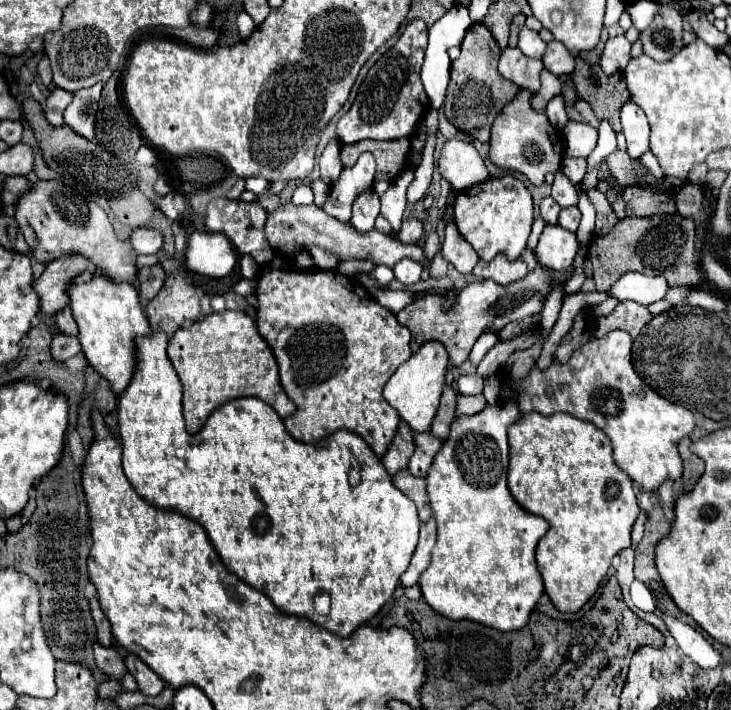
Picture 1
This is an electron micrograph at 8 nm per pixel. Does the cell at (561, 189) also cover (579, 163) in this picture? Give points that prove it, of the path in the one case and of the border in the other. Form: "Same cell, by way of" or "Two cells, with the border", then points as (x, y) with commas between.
Two cells, with the border (560, 169), (563, 172), (563, 175), (566, 175), (567, 179), (570, 180), (572, 184), (576, 185)

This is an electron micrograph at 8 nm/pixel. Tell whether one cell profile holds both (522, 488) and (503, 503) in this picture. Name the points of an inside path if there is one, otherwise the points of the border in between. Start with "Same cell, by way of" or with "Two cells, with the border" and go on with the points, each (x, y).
Two cells, with the border (507, 436), (510, 451), (507, 473), (508, 488), (514, 500), (524, 510), (544, 518), (549, 524), (549, 530), (540, 538), (536, 547)

